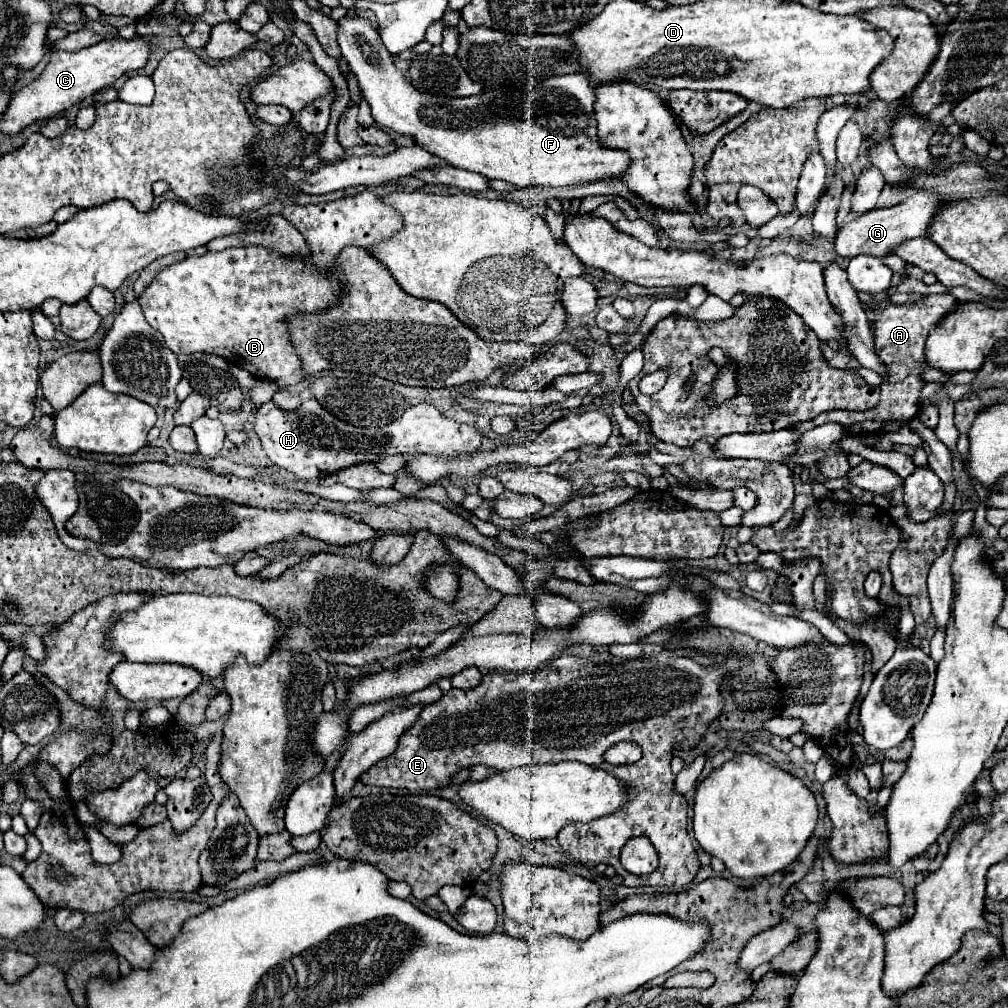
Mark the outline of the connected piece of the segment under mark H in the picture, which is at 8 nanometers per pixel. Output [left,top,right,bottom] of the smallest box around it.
[255,398,483,480]

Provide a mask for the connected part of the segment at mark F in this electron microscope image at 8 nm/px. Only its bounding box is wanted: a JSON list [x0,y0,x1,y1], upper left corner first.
[339,18,629,186]

